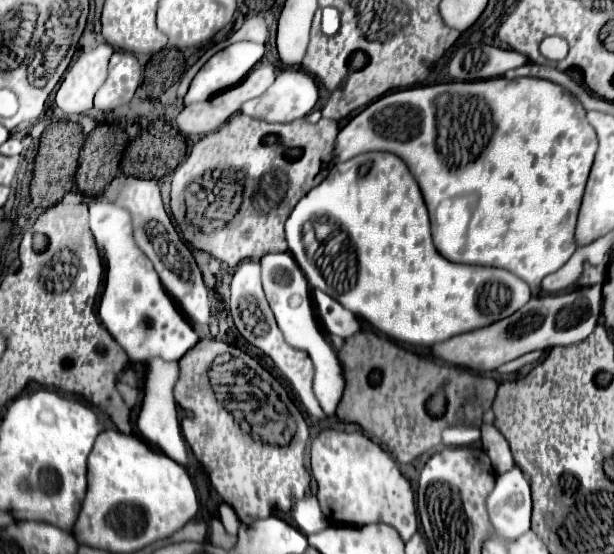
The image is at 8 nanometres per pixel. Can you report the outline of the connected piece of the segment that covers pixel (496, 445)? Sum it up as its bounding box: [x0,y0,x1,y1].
[480,423,516,473]

